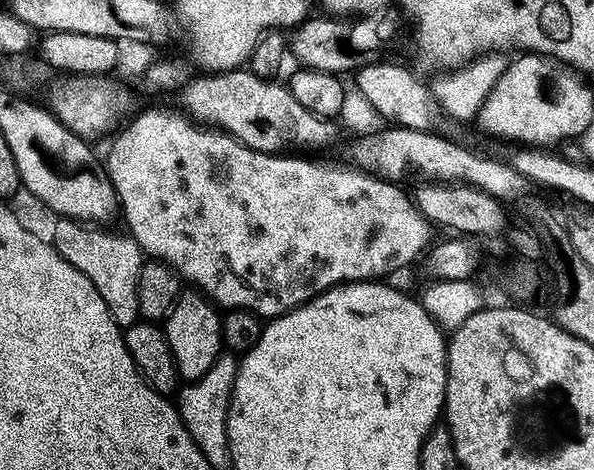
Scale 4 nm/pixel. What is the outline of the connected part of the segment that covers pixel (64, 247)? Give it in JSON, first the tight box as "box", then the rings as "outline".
{"box":[50,217,146,327],"outline":[[[69,217],[53,220],[52,237],[50,244],[56,248],[58,255],[70,263],[106,299],[106,307],[110,307],[110,315],[114,315],[114,323],[121,327],[133,325],[141,320],[140,311],[137,307],[137,281],[138,275],[142,275],[142,267],[146,260],[146,254],[140,245],[127,232],[107,233],[107,228],[97,227],[92,223],[71,221]]]}

